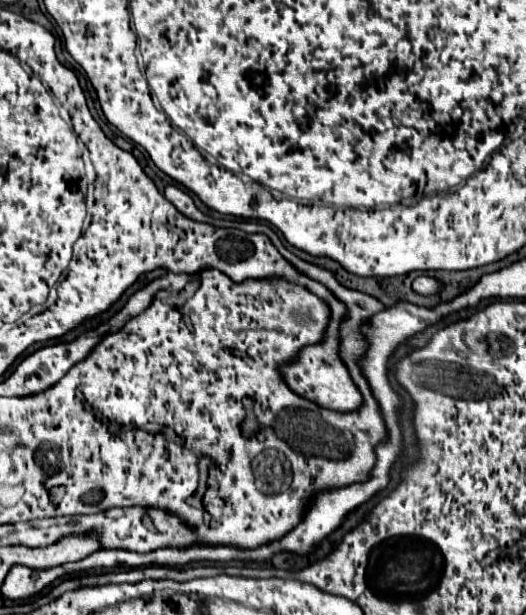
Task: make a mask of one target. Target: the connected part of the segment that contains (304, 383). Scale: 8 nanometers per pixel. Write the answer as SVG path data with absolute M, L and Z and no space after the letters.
M336 295L332 297L332 301L328 299L328 305L332 307L330 309L332 315L330 315L330 325L328 325L324 343L320 343L318 347L306 347L306 351L302 351L302 359L298 359L298 363L292 363L290 367L282 367L282 373L286 375L286 383L290 383L290 387L294 387L298 395L326 409L350 413L350 411L358 411L364 405L364 397L360 389L354 385L350 371L340 357L340 325L346 321L344 317L348 311L346 311L346 305Z

